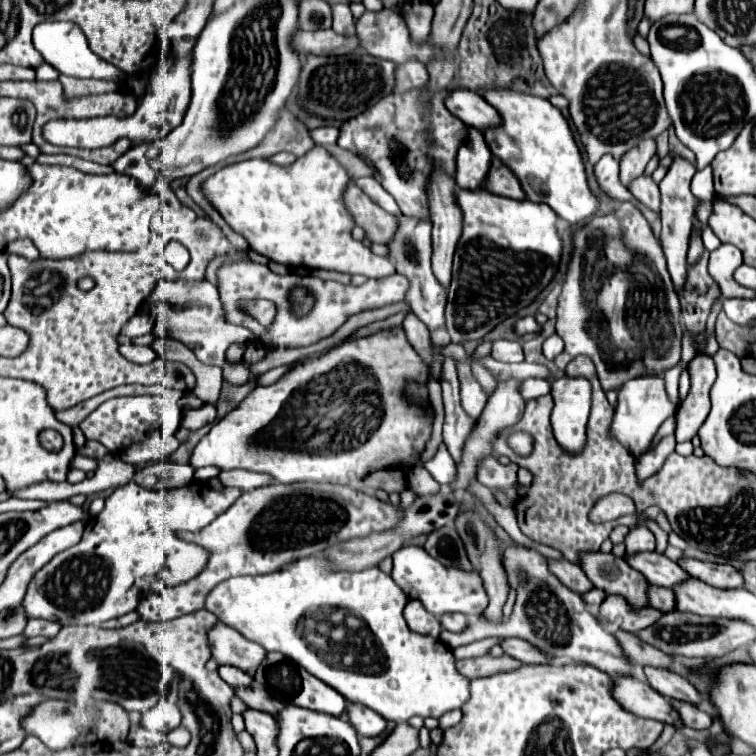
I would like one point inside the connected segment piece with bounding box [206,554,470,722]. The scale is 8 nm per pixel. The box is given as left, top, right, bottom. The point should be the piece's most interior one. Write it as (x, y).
(378, 661)

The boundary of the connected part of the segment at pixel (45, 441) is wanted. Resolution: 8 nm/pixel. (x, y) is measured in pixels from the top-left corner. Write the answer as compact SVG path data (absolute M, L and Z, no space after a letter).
M42 430L40 432L40 444L46 450L60 450L62 438L60 438L60 434L56 434L56 430Z

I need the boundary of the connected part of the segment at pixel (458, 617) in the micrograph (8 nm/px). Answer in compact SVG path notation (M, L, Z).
M444 614L440 624L444 630L450 630L450 632L462 632L468 628L468 622L470 618L464 616L464 614Z

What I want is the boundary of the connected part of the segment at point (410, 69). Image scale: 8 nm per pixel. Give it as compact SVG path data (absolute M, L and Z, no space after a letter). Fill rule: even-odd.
M404 62L398 68L400 70L396 72L394 92L406 92L406 90L412 90L414 86L426 86L430 80L426 66L420 62Z

